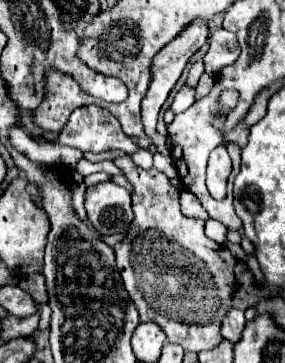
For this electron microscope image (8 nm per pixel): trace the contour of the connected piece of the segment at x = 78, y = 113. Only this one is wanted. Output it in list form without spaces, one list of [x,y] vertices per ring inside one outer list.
[[[82,106],[70,114],[70,120],[54,140],[36,136],[36,142],[64,144],[82,152],[102,152],[120,148],[124,152],[136,152],[138,144],[126,136],[118,120],[100,106]]]

